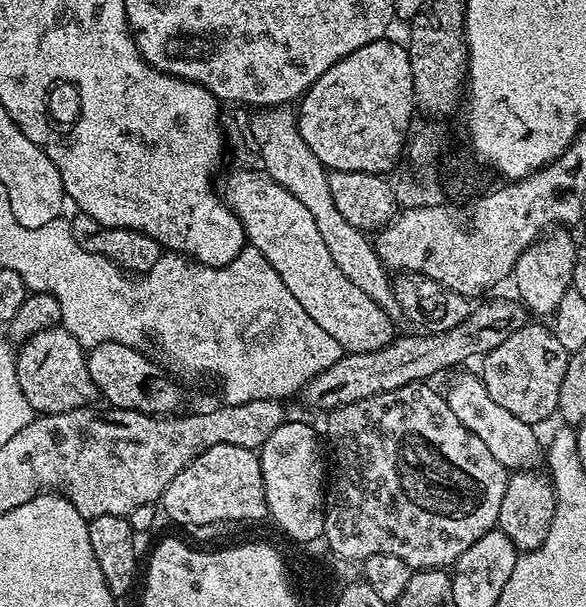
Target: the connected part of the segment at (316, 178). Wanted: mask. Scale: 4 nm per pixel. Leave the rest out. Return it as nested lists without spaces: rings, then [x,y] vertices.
[[[284,107],[260,109],[251,116],[250,130],[258,145],[258,159],[263,170],[271,179],[278,181],[282,189],[290,189],[306,209],[314,216],[314,225],[318,225],[318,233],[322,233],[322,241],[326,241],[326,249],[330,249],[330,257],[334,257],[334,265],[370,297],[387,315],[396,317],[401,314],[398,301],[392,292],[392,282],[384,263],[378,257],[373,240],[363,231],[359,231],[334,205],[334,197],[330,197],[330,181],[328,168],[314,157],[314,152],[306,141],[302,141],[300,126],[296,123],[296,115]]]

